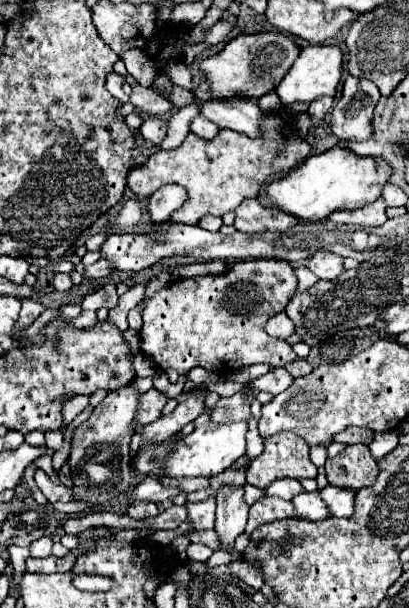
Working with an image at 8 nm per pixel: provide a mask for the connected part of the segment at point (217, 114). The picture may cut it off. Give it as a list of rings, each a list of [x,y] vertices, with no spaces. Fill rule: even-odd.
[[[233,99],[233,101],[207,101],[203,103],[201,113],[215,121],[219,127],[243,133],[251,139],[263,137],[261,121],[263,113],[261,109],[245,99]]]

